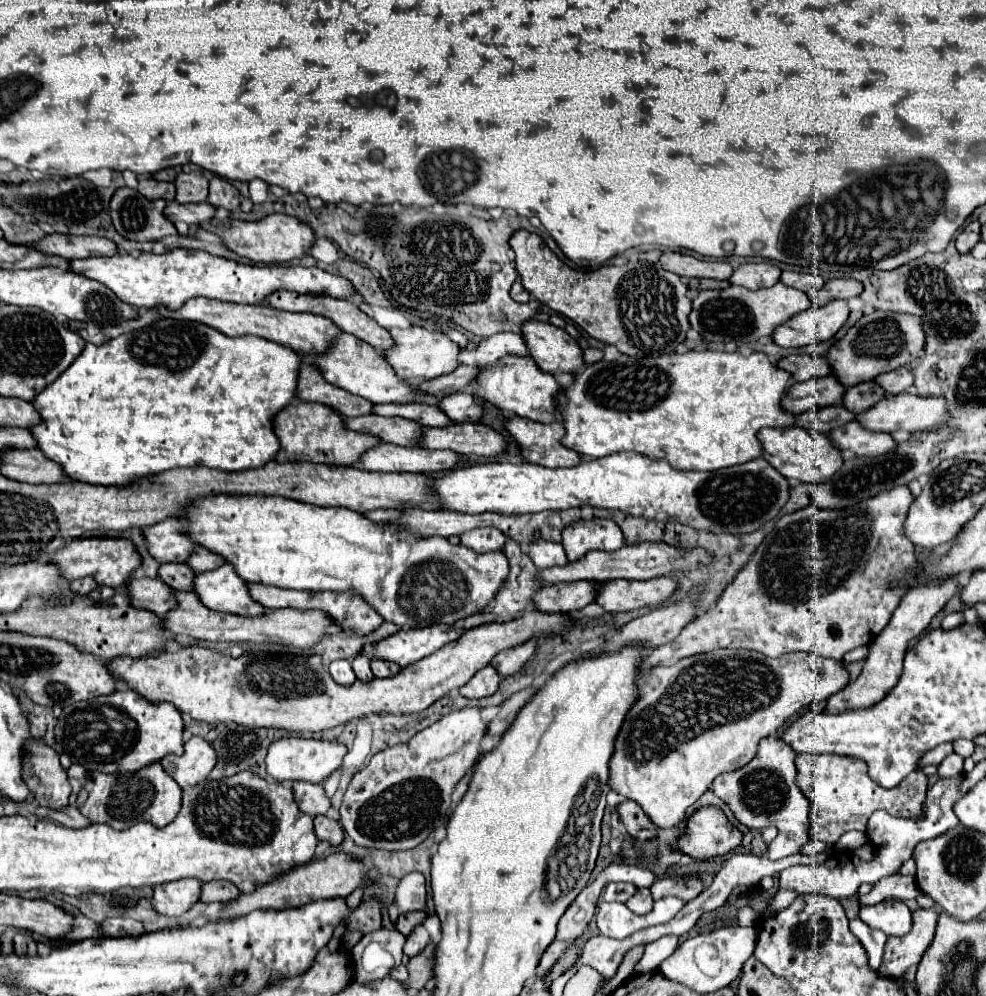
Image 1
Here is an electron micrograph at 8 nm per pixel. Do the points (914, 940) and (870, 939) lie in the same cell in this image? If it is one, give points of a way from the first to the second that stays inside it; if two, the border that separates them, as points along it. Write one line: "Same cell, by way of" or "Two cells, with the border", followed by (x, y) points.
Two cells, with the border (878, 971), (882, 963), (884, 948), (888, 936)

